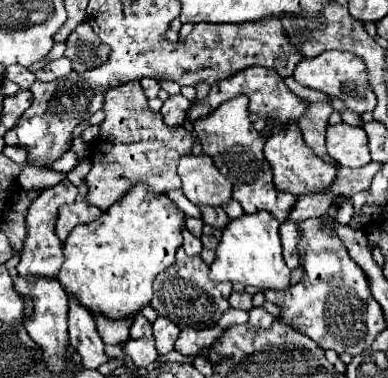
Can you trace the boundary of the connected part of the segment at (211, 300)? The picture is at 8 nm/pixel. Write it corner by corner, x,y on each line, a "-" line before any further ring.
180,248
176,252
174,264
156,278
154,298
152,298
150,306
160,316
178,324
182,330
184,328
208,328
208,326
216,326
222,312
226,308
230,308
230,304
228,304
230,294
232,294
230,282
212,282
208,278
208,264
200,256
192,258

